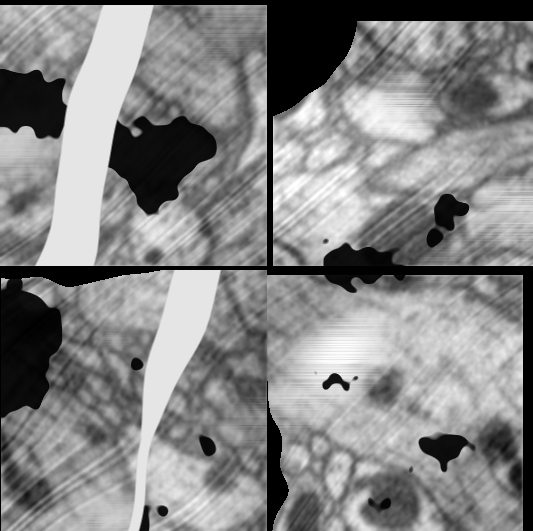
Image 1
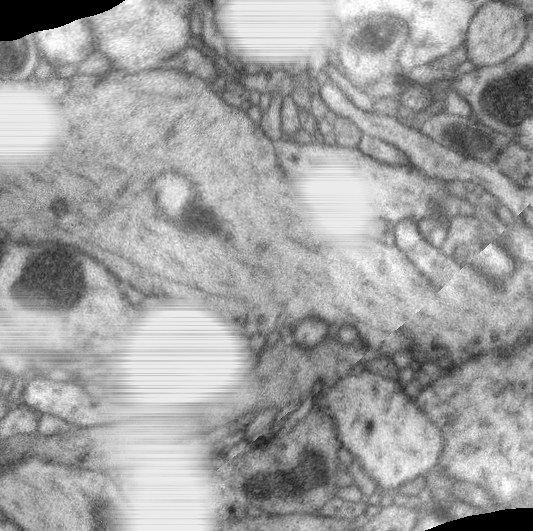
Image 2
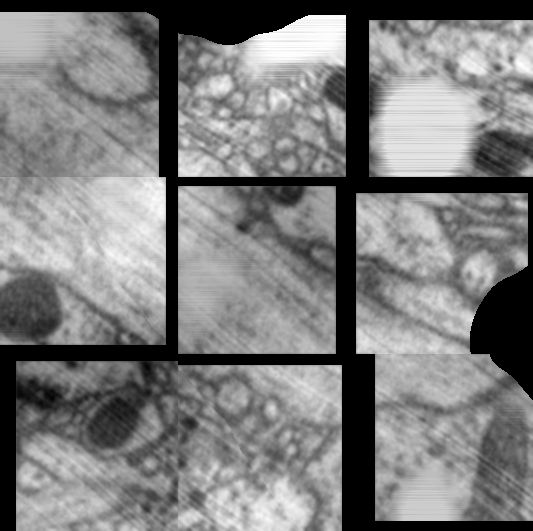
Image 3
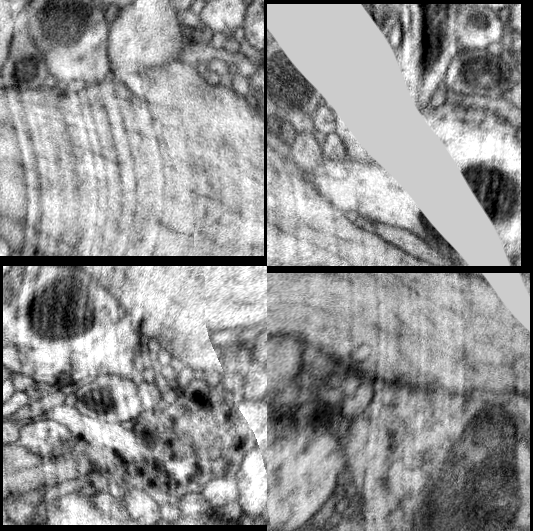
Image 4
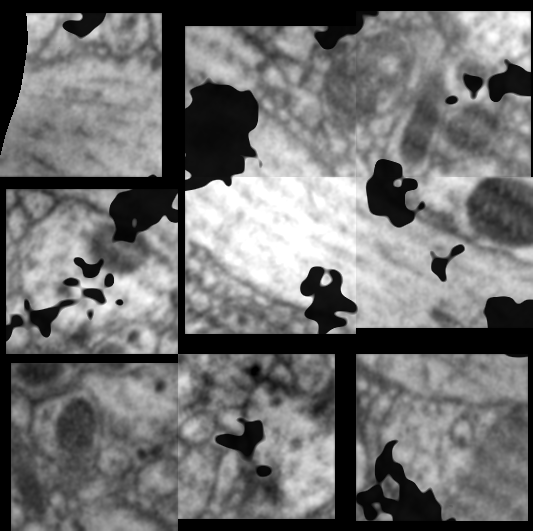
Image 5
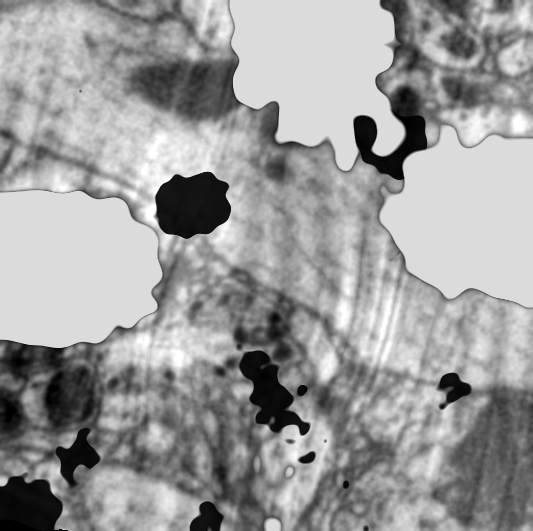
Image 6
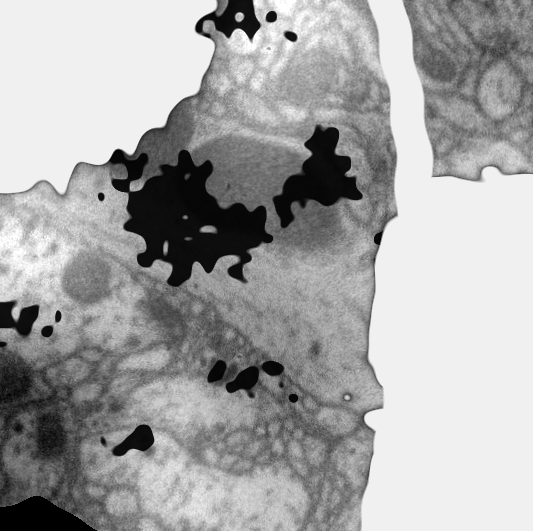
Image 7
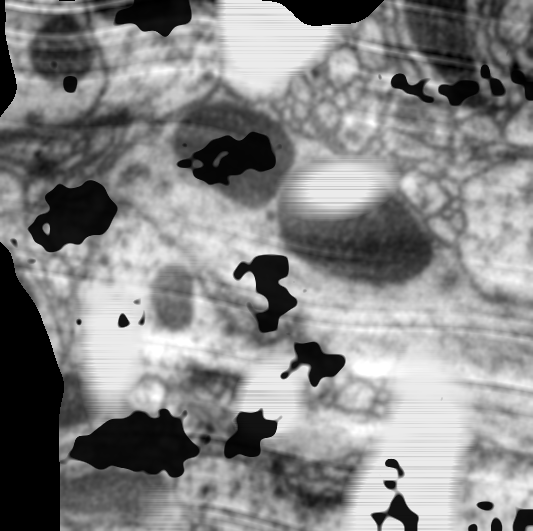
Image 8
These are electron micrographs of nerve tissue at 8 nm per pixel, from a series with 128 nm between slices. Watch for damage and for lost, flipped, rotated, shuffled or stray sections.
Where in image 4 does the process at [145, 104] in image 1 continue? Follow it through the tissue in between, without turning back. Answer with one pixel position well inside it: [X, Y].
[275, 358]

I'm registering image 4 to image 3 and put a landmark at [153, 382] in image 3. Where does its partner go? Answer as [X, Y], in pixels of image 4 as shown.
[143, 362]

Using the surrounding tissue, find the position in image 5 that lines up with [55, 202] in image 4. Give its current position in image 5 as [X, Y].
[75, 168]

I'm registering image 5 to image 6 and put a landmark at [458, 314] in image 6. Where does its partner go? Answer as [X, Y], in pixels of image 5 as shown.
[460, 317]

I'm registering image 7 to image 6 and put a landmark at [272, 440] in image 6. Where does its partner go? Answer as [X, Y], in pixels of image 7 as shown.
[247, 482]

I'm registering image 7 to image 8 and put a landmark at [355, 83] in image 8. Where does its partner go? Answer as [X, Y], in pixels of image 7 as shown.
[269, 53]

